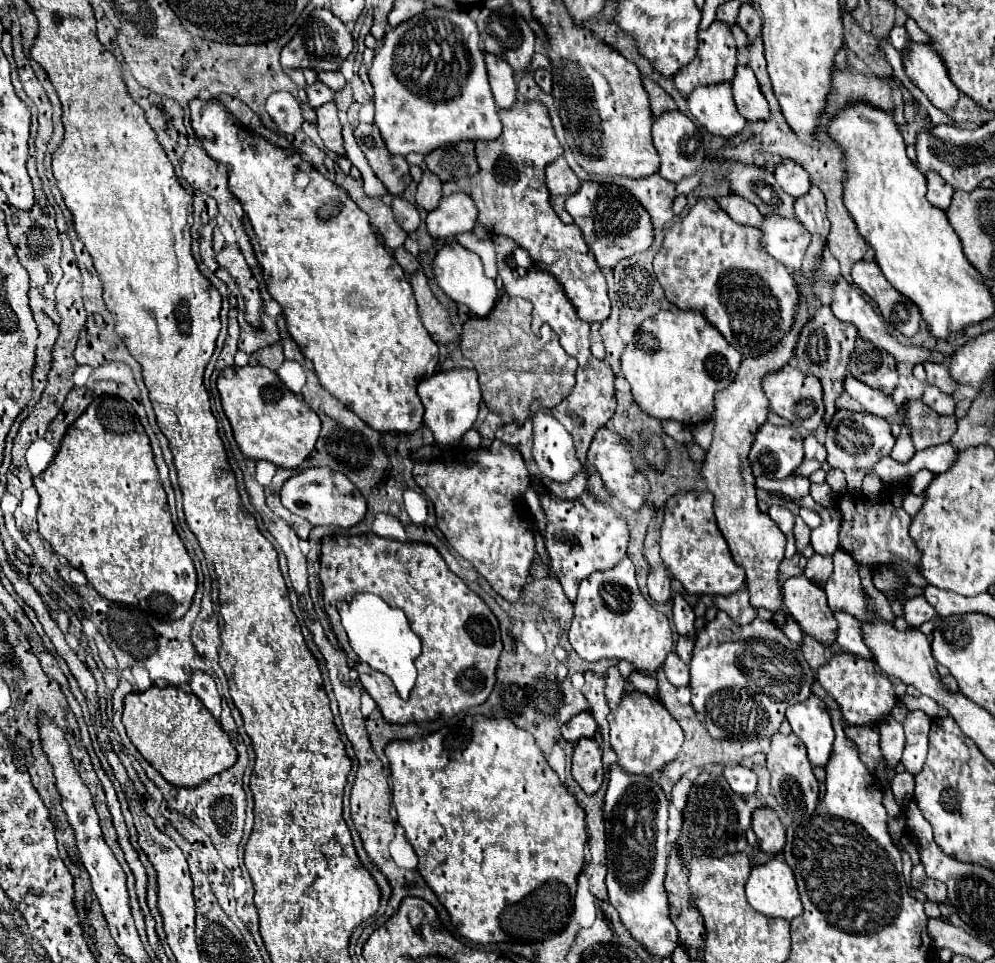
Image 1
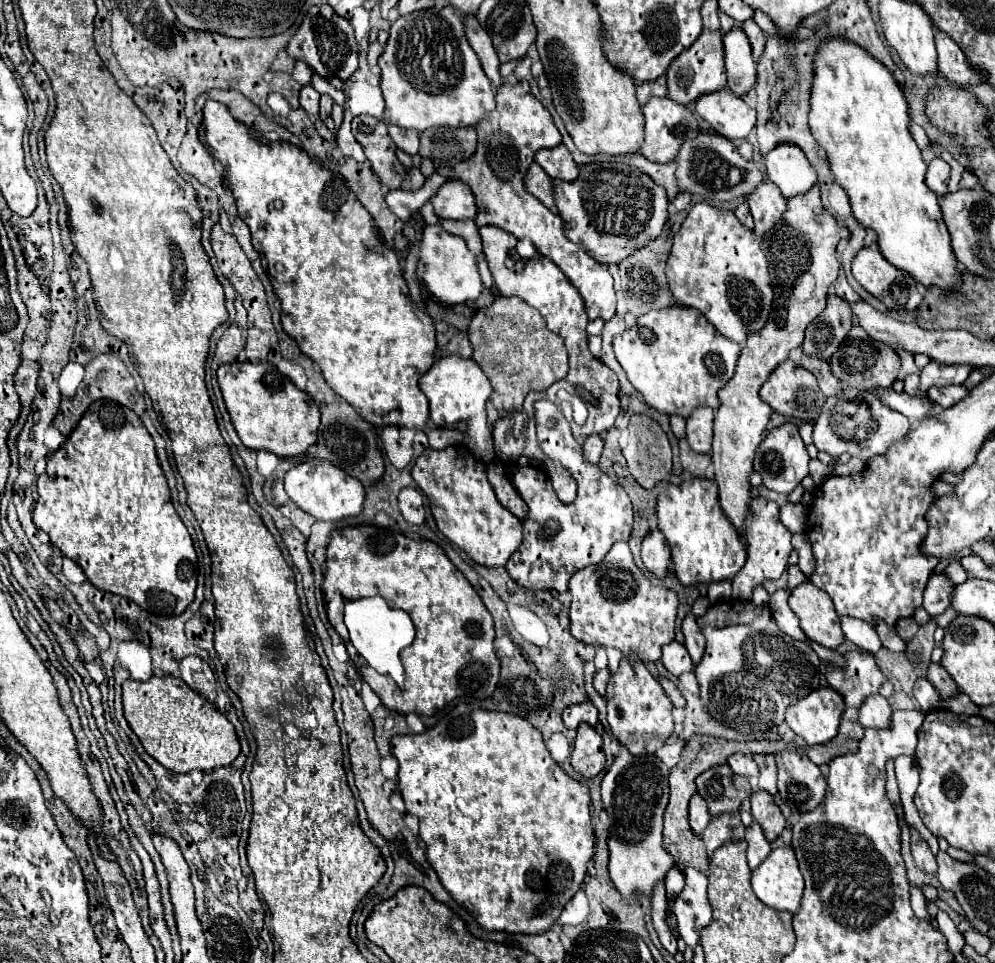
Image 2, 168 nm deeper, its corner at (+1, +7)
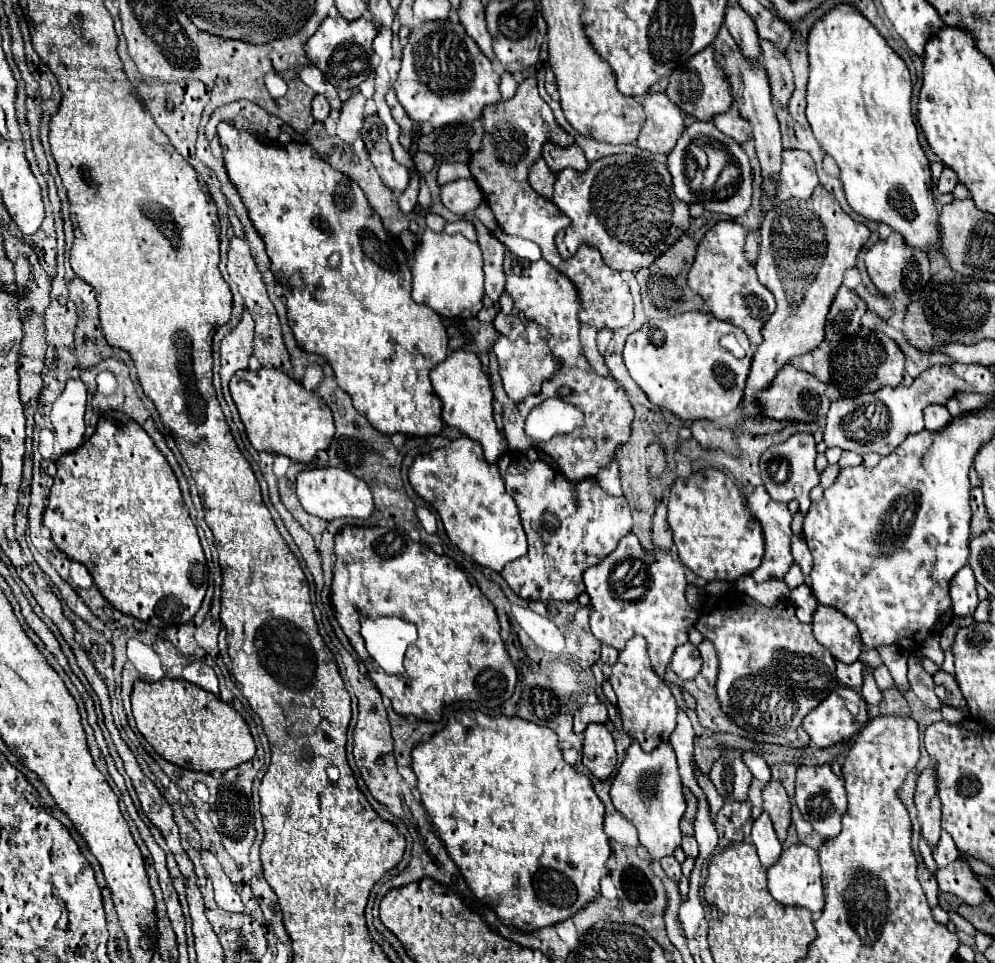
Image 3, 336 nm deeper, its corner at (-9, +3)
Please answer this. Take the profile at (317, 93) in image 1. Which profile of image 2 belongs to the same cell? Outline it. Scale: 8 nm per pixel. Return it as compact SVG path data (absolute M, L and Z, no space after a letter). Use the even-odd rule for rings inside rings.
M310 85L302 87L302 91L300 91L300 107L308 115L318 115L318 99L320 99L320 93L314 87L310 87Z

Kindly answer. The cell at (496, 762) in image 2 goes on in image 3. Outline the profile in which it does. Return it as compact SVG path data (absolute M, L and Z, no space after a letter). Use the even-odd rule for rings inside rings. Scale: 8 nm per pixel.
M470 711L470 713L466 713L466 717L460 717L460 721L446 725L430 741L418 743L412 751L412 771L418 777L418 791L422 797L422 805L426 807L426 811L432 819L432 825L438 831L438 837L444 841L450 859L458 865L462 877L466 879L468 889L484 905L488 905L492 909L498 905L498 921L500 923L514 927L518 931L524 931L524 933L542 929L548 925L556 925L556 923L560 923L560 919L564 921L564 919L574 917L586 903L590 903L596 897L596 893L600 891L600 879L604 875L608 875L608 871L610 871L606 865L606 861L610 857L610 843L608 843L606 833L602 831L604 805L598 799L598 795L594 793L590 779L586 775L578 775L576 771L572 771L572 767L562 759L562 753L556 745L558 745L558 735L554 735L552 729L534 725L520 717L506 717L506 715L490 717L480 711Z

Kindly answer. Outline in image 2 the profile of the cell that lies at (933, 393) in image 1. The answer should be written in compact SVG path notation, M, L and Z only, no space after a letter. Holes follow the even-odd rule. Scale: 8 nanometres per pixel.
M958 385L958 387L932 387L928 391L928 397L940 405L942 409L946 407L952 407L956 405L960 399L964 399L968 395L968 389L964 385Z

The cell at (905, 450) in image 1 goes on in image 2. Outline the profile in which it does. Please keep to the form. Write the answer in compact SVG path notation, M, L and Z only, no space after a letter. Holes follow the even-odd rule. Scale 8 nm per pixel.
M911 374L904 379L904 392L912 397L921 397L922 393L917 389L919 384L919 376Z

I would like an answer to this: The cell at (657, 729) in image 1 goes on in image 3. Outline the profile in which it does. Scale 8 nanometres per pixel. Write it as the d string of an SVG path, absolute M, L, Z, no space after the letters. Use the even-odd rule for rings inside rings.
M642 637L630 639L626 643L624 651L620 651L620 657L616 665L612 665L610 683L618 697L618 713L624 725L624 731L640 743L644 751L654 751L660 743L668 743L668 737L672 735L676 727L678 717L678 703L664 679L660 679L648 659L646 641Z

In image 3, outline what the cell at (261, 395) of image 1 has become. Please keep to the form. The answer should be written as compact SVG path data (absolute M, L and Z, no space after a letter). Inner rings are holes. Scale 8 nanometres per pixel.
M272 367L238 371L230 381L230 395L256 451L278 453L292 461L308 463L320 449L328 449L334 435L332 411L316 393L306 391L302 383L290 379L284 371Z

